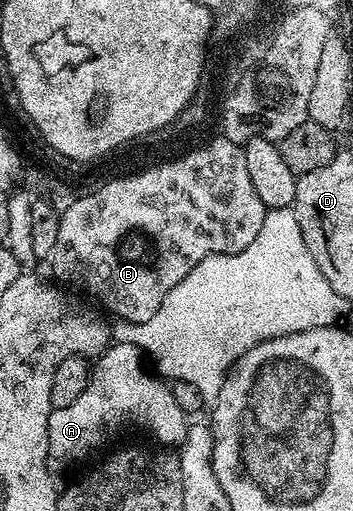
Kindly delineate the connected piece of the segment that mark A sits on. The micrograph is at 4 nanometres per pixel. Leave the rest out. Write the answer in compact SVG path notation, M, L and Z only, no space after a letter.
M121 341L111 342L110 346L93 360L90 369L90 380L88 381L88 385L84 385L84 393L80 393L80 397L76 397L76 401L72 401L72 405L67 405L65 409L51 410L50 416L48 417L48 453L46 454L46 464L48 465L51 475L61 477L61 475L64 474L65 471L73 465L73 463L80 462L81 459L89 453L89 451L96 450L97 447L113 433L113 431L118 431L121 427L139 427L140 430L147 431L147 433L150 434L156 442L158 442L155 444L161 445L166 449L174 449L182 444L184 437L186 436L186 428L188 426L186 414L182 412L180 405L176 405L176 397L172 397L169 386L167 386L167 384L163 382L157 374L151 373L151 375L149 375L149 373L146 372L146 367L142 364L142 359L144 360L144 352L136 345Z

